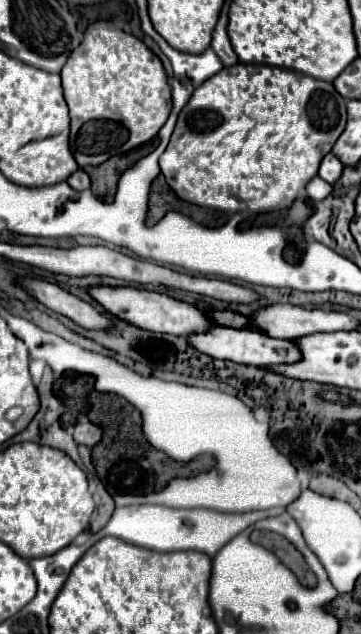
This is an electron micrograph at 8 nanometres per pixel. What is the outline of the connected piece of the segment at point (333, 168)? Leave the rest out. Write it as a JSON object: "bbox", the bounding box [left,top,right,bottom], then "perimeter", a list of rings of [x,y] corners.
{"bbox":[318,154,344,184],"perimeter":[[[326,154],[326,156],[324,156],[324,160],[322,160],[322,164],[320,164],[318,176],[320,176],[320,178],[324,178],[328,184],[334,184],[334,182],[340,178],[342,170],[344,170],[342,162],[340,162],[334,154]]]}

